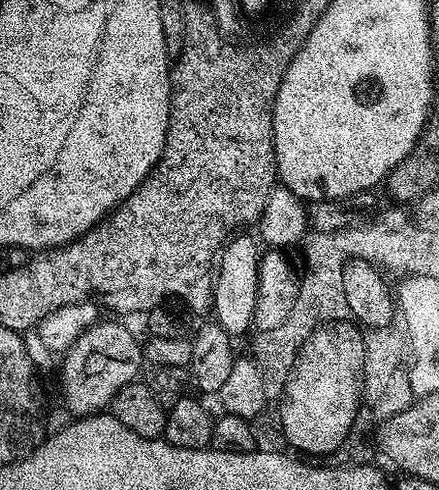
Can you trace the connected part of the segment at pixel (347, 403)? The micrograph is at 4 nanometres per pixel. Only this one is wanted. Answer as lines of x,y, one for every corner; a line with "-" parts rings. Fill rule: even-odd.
331,326
327,332
312,331
309,336
299,349
301,356
288,391
281,434
287,437
286,445
291,450
304,446
319,451
343,438
351,426
355,398
359,398
354,387
354,373
361,365
361,348
359,335
351,331
351,326

